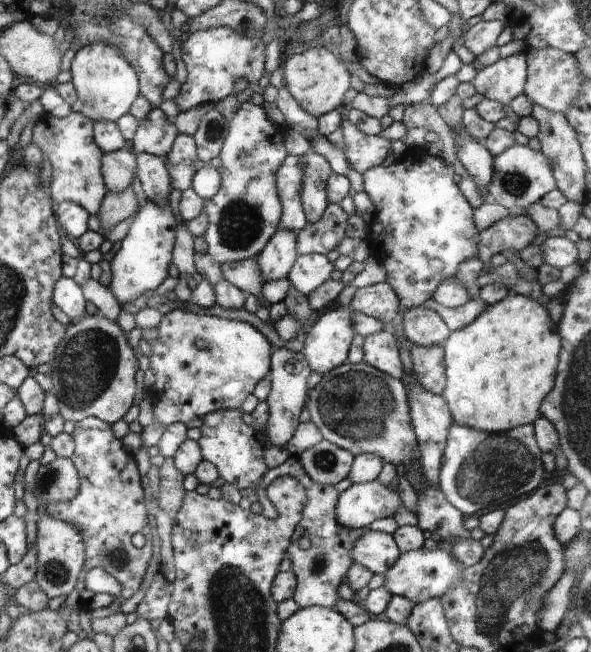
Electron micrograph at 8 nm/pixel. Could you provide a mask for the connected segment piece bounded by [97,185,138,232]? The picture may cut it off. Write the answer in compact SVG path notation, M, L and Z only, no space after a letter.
M132 185L124 188L122 192L108 192L106 204L99 210L98 218L100 219L102 232L107 232L117 224L130 218L138 210L138 200L134 194Z

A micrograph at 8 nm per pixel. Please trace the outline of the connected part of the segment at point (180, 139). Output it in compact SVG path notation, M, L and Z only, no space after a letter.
M179 134L175 138L174 148L168 153L168 162L165 164L172 189L183 191L192 186L192 178L196 174L196 147L192 136Z

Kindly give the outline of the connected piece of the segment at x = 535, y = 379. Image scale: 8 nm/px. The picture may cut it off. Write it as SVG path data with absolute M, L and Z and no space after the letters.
M509 291L504 300L487 308L474 322L451 332L444 341L443 350L448 350L448 394L442 395L451 407L456 424L488 434L500 434L539 420L540 406L554 388L558 352L562 344L558 326L550 320L548 310L536 299Z

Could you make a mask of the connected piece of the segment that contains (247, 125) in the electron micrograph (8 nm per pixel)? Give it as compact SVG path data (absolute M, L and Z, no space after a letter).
M243 102L229 122L228 136L219 154L220 167L217 168L221 178L220 190L217 190L210 200L205 200L203 210L208 220L203 236L208 244L207 253L221 266L226 262L230 264L232 261L255 259L263 252L276 229L280 227L283 203L279 197L278 170L283 166L287 149L284 148L284 124L276 125L271 122L262 105Z

